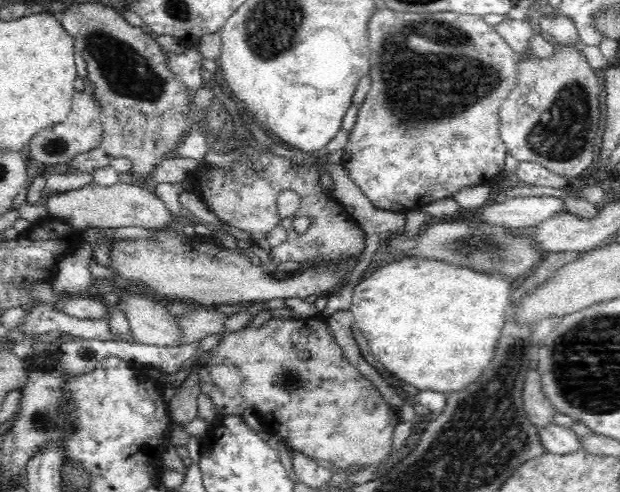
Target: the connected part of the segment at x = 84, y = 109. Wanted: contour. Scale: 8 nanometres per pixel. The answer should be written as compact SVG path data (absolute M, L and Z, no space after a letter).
M75 90L72 99L72 108L63 123L51 126L43 131L39 131L29 147L27 147L28 157L34 163L44 163L45 165L57 165L57 163L67 163L73 160L80 153L87 153L95 149L102 140L103 135L102 120L100 119L100 108L95 103L93 96L85 90Z

